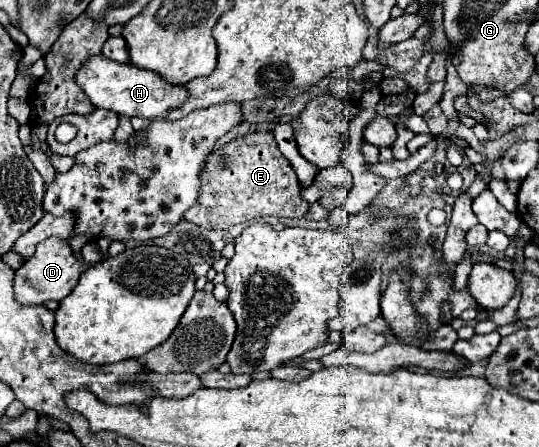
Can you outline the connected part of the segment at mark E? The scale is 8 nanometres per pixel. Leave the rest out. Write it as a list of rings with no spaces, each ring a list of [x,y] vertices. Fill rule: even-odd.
[[[254,131],[214,149],[206,157],[200,175],[200,197],[184,213],[184,217],[204,229],[230,229],[238,223],[257,221],[258,217],[302,217],[308,213],[310,203],[302,199],[298,177],[280,153],[272,131]]]

